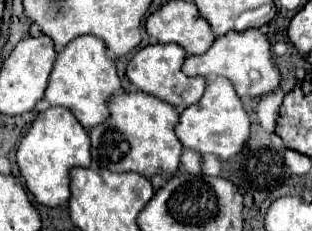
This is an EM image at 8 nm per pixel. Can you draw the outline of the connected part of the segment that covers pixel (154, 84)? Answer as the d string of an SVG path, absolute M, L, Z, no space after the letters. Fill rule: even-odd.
M175 43L147 45L147 47L139 49L133 55L133 59L129 61L127 77L139 91L153 95L153 97L159 97L161 101L173 105L177 111L183 111L185 107L199 101L199 97L203 95L203 89L205 89L205 77L187 77L181 71L183 59L185 59L185 51Z

